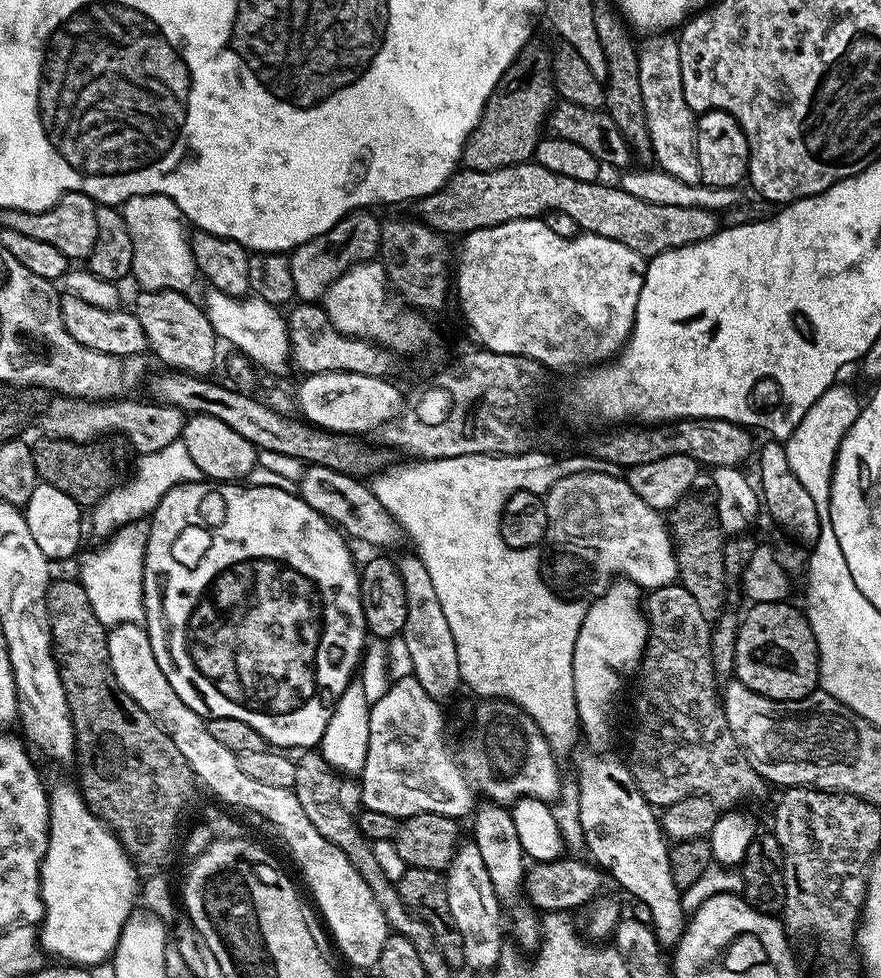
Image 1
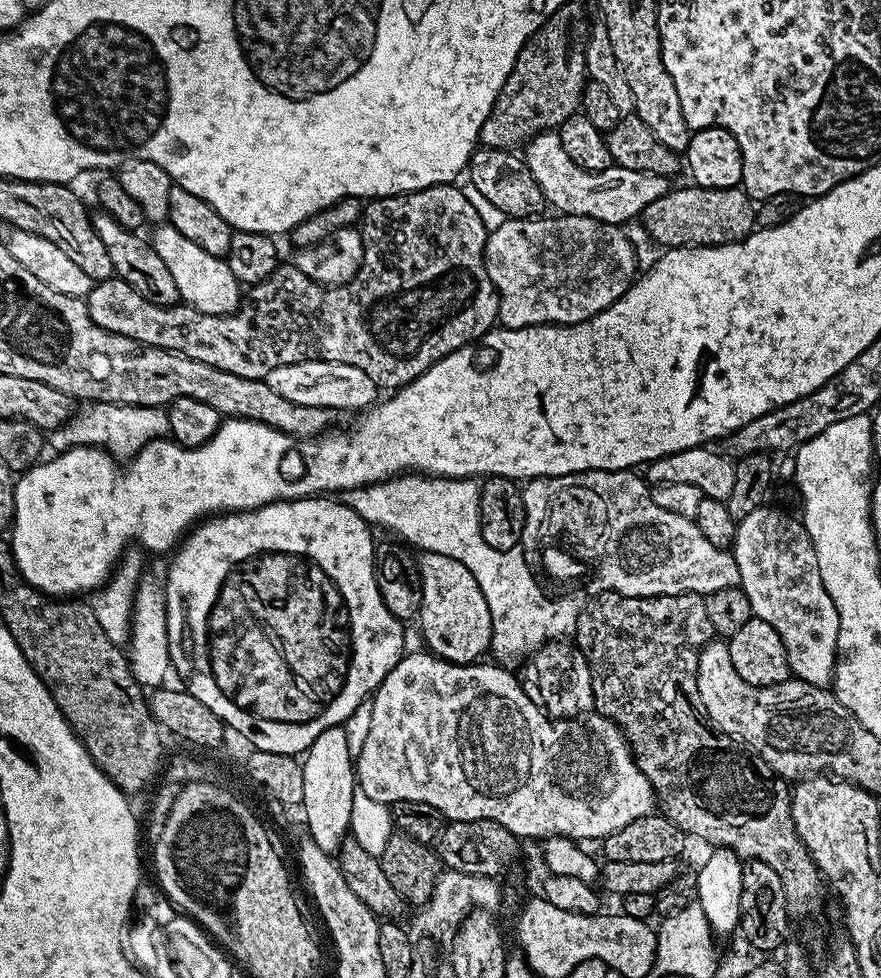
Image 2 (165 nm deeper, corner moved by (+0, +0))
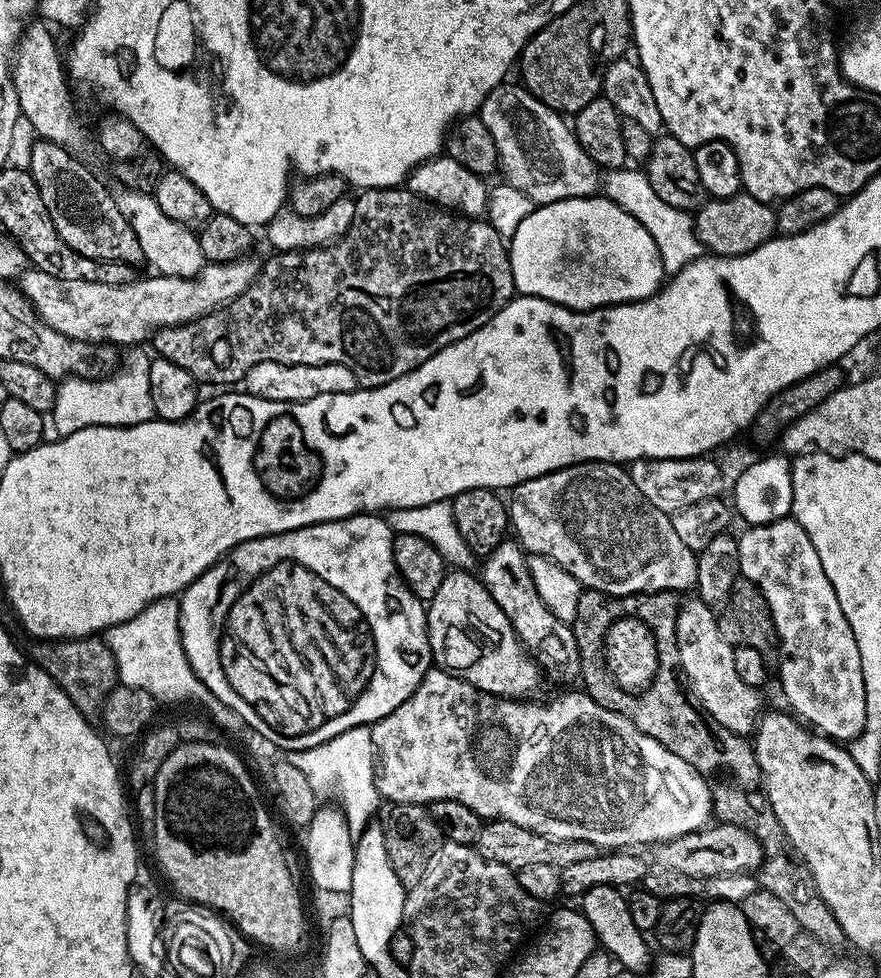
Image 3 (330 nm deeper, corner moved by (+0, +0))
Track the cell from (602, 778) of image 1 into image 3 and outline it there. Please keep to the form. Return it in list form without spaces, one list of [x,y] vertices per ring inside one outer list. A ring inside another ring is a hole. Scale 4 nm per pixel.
[[[508,538],[499,546],[483,557],[484,573],[482,579],[490,598],[498,602],[502,614],[512,624],[516,636],[524,646],[525,652],[540,665],[543,675],[560,684],[574,681],[580,674],[580,655],[578,642],[572,633],[572,626],[554,618],[554,614],[538,598],[538,590],[534,586],[534,578],[530,578],[528,556],[515,539]]]

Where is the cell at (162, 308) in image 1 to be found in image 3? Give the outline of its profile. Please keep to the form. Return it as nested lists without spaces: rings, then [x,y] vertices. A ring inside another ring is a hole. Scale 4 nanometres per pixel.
[[[37,139],[32,148],[30,171],[39,182],[40,192],[52,213],[54,230],[78,254],[91,260],[114,260],[117,264],[140,266],[145,263],[138,234],[118,210],[115,195],[80,161],[79,155],[59,148],[49,140]]]

